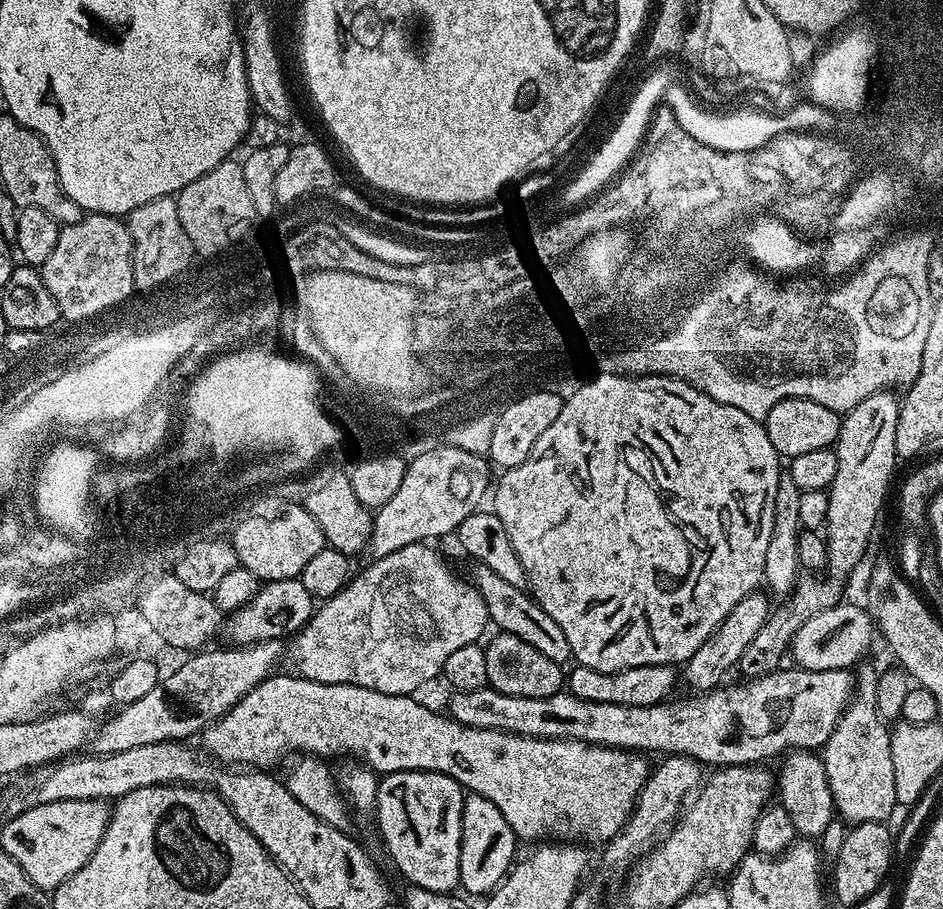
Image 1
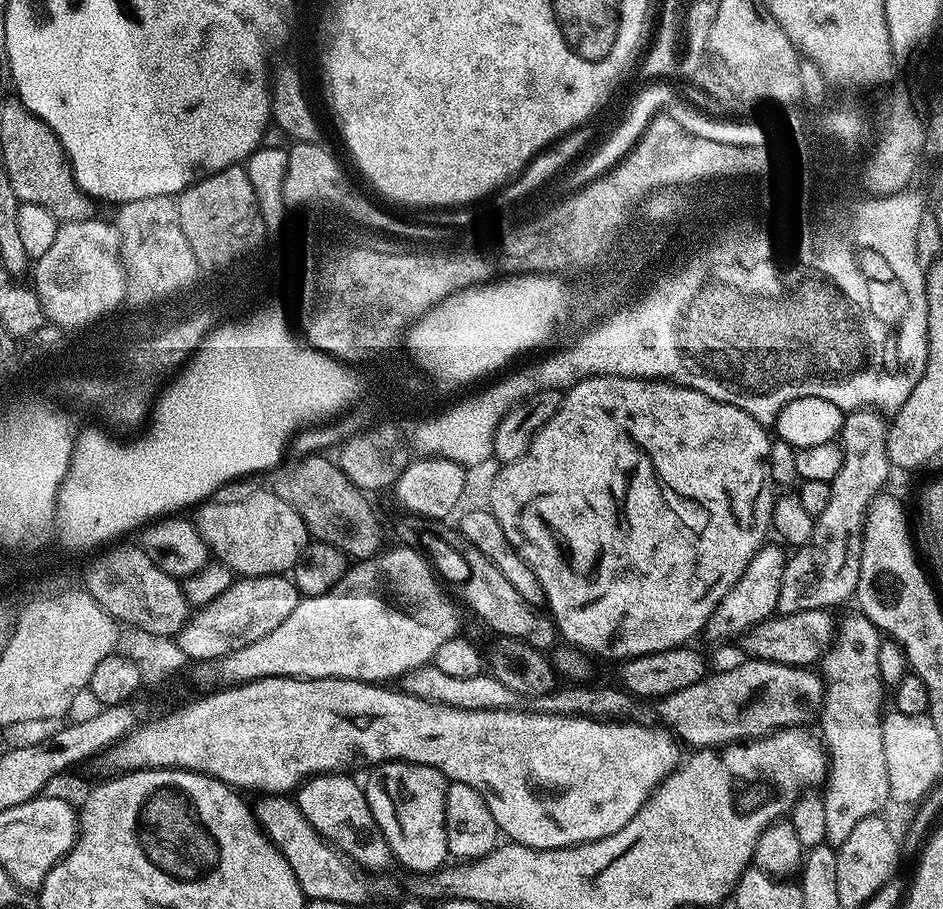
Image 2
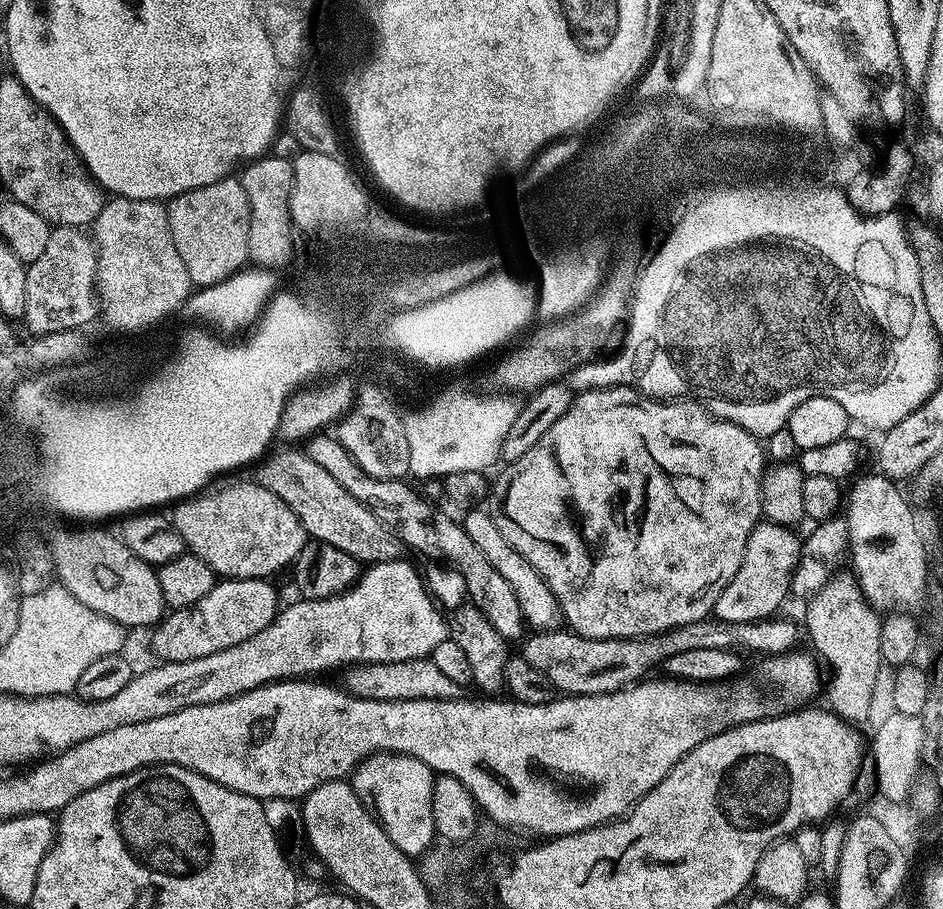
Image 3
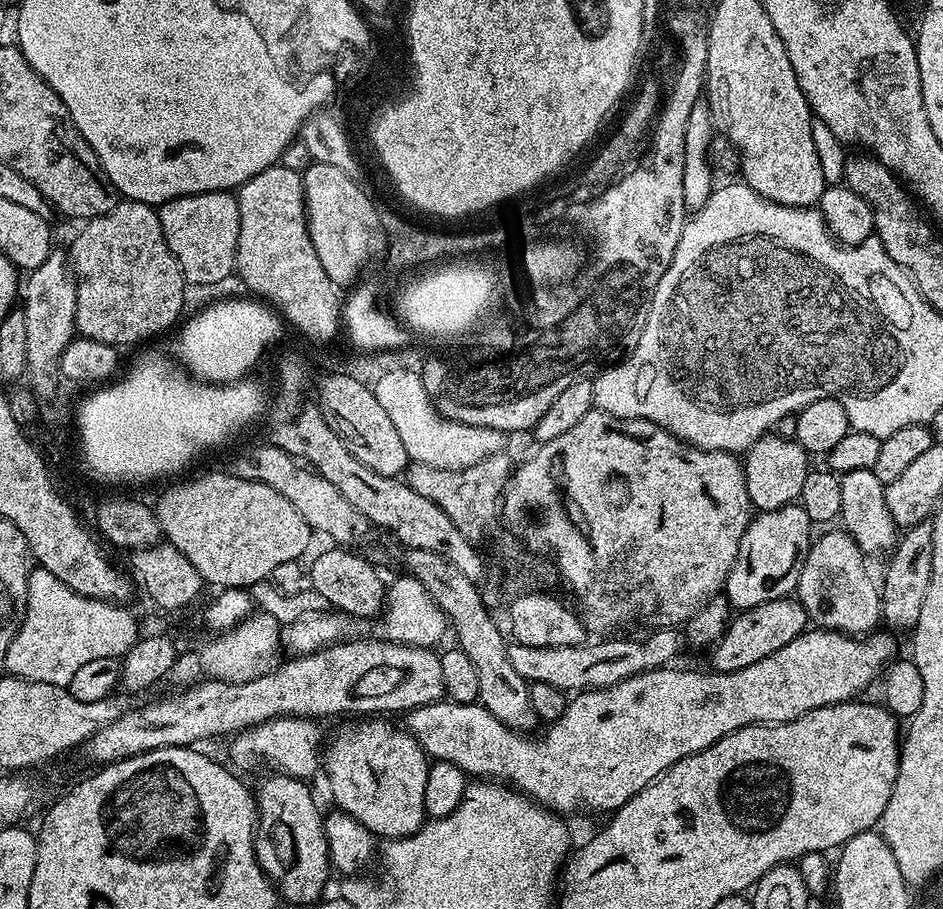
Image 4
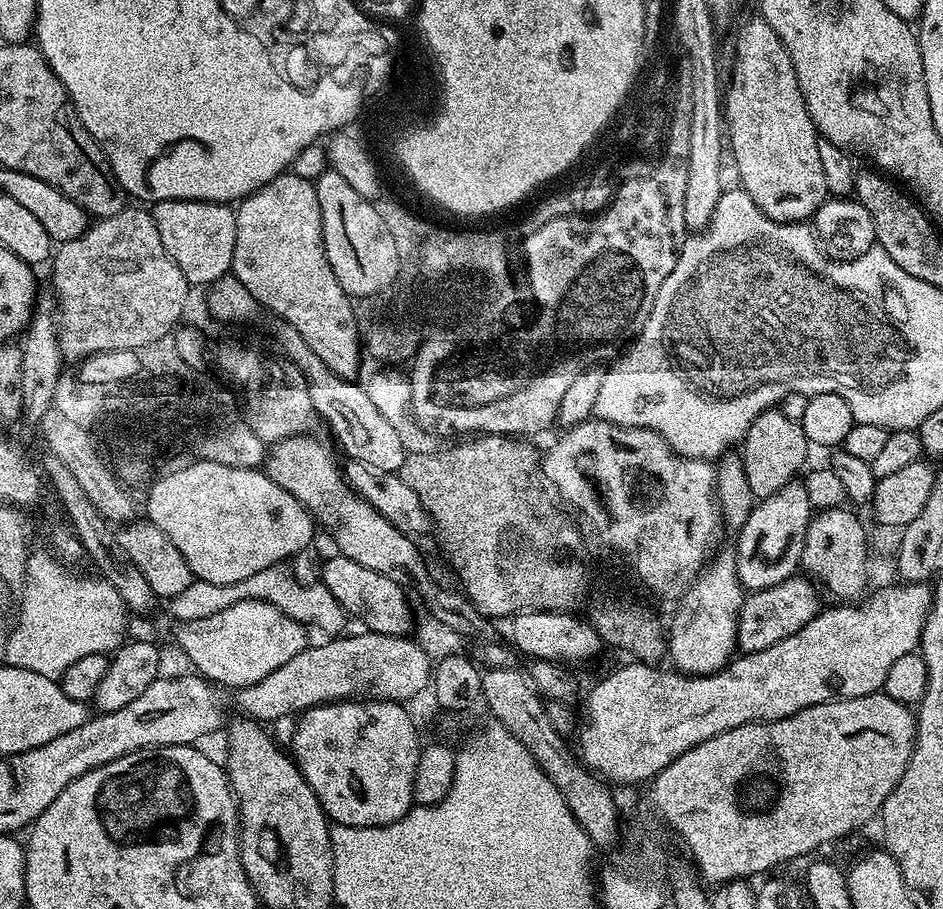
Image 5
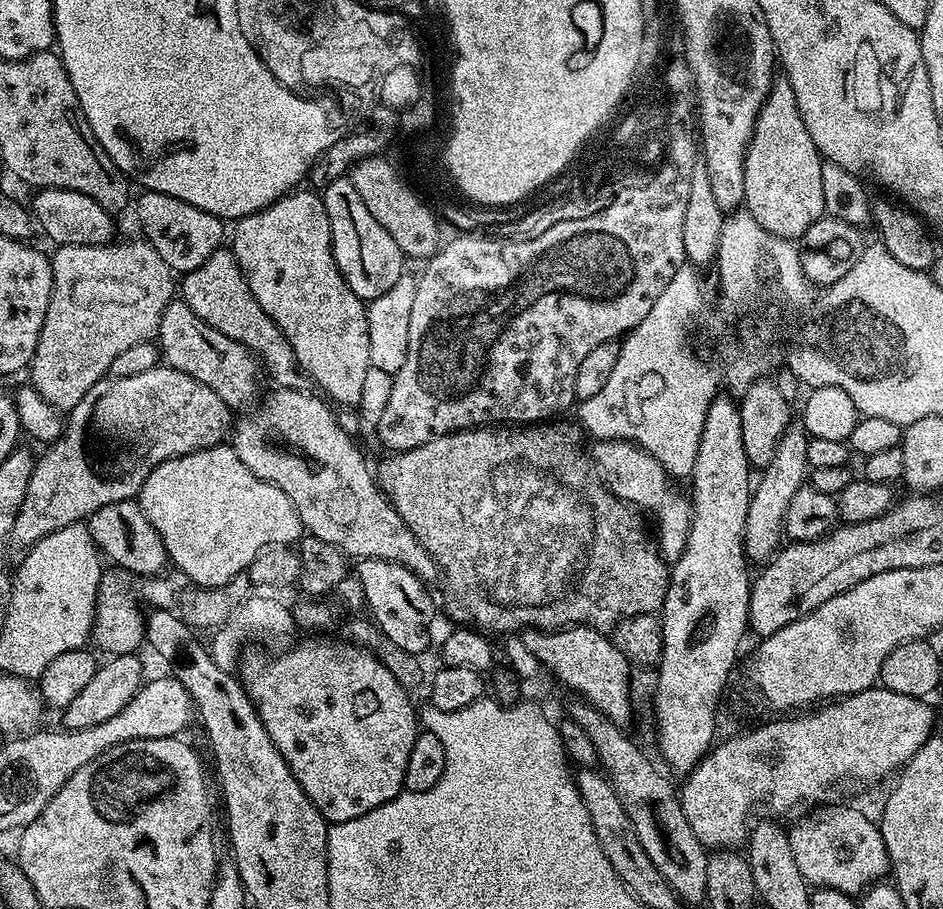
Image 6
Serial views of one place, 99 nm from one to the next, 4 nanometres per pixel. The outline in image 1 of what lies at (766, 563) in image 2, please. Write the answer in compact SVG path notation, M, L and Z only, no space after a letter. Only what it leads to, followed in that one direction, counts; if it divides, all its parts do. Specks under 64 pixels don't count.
M755 590L742 598L738 606L734 606L734 610L730 610L730 614L726 614L724 621L712 631L710 638L706 638L706 642L702 642L702 646L698 646L698 650L694 650L694 654L683 665L683 679L684 676L688 679L692 690L700 694L712 691L731 668L733 671L739 665L742 650L746 650L746 646L754 642L758 630L762 630L770 615L770 603L761 592L763 591Z

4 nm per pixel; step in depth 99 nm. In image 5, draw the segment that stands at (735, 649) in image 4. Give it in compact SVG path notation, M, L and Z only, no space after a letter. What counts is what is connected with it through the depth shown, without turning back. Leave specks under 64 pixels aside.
M797 574L778 582L769 588L757 588L749 591L740 607L740 617L736 620L736 646L741 653L747 654L766 650L775 644L781 644L790 634L798 634L806 622L810 622L821 611L817 585L811 579Z

